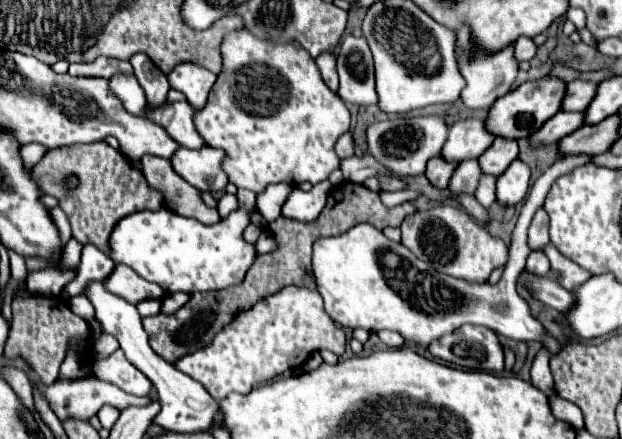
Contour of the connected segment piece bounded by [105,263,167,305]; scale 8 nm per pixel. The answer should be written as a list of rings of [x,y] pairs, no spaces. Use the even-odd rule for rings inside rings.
[[[119,263],[115,267],[111,277],[105,281],[105,287],[113,295],[119,295],[133,305],[137,305],[145,299],[163,299],[167,295],[159,285],[141,279],[141,275],[137,275],[131,267],[127,267],[123,263]]]

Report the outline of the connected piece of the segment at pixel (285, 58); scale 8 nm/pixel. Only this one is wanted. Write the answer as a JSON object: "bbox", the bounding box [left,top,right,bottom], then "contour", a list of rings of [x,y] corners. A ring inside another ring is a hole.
{"bbox":[195,29,349,193],"contour":[[[243,29],[227,35],[221,51],[223,71],[211,89],[207,107],[195,113],[195,127],[209,147],[227,151],[223,169],[227,171],[229,181],[241,189],[259,193],[269,183],[299,185],[309,181],[311,185],[317,185],[339,169],[341,159],[335,153],[335,143],[349,131],[349,109],[343,99],[325,85],[315,59],[309,57],[297,43],[265,43],[247,35]]]}

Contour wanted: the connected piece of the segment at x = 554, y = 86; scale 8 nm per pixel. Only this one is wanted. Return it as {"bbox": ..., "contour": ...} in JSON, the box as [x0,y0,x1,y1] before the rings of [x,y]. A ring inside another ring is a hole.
{"bbox":[485,77,565,141],"contour":[[[543,77],[533,83],[523,83],[515,91],[509,91],[507,95],[503,95],[501,99],[497,99],[493,103],[493,107],[489,109],[489,115],[485,119],[485,127],[495,137],[503,137],[503,139],[511,139],[511,141],[525,139],[533,131],[537,131],[547,119],[551,119],[555,113],[559,113],[563,95],[565,95],[565,85],[559,79]]]}

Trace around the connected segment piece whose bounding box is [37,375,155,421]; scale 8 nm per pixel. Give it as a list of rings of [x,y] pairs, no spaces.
[[[89,375],[89,377],[79,377],[79,379],[57,379],[55,383],[51,385],[45,385],[41,379],[37,379],[37,387],[39,387],[39,393],[43,395],[43,399],[49,403],[49,407],[55,411],[55,415],[63,421],[63,419],[69,419],[69,417],[77,417],[77,419],[89,419],[93,415],[99,413],[101,407],[105,405],[111,405],[119,411],[125,411],[129,407],[147,407],[155,397],[149,393],[145,397],[137,397],[137,395],[127,395],[125,391],[121,391],[117,385],[113,383],[107,383],[107,381],[101,381],[99,377],[95,375]]]

